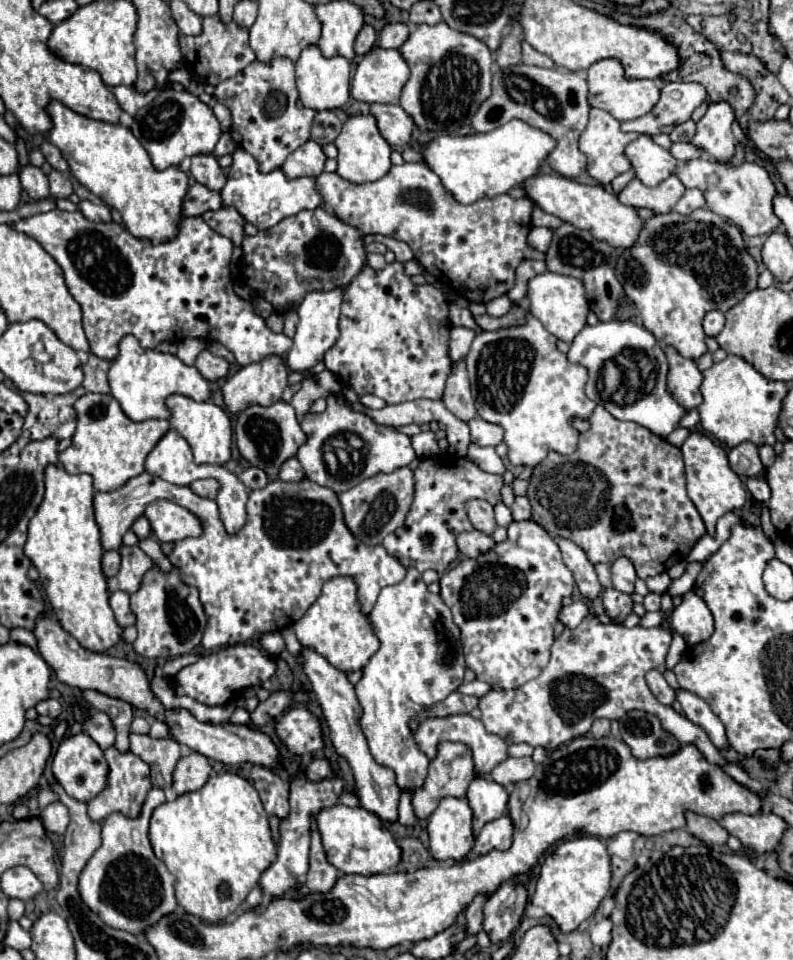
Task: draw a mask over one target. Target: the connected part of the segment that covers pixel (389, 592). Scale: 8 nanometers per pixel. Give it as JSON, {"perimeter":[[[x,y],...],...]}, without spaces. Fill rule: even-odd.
{"perimeter":[[[407,568],[405,578],[399,584],[385,586],[369,612],[369,622],[373,626],[375,636],[379,638],[381,646],[377,654],[365,664],[363,678],[355,684],[357,700],[363,708],[361,716],[361,728],[369,742],[373,758],[381,764],[391,768],[397,774],[397,782],[401,790],[417,790],[423,786],[427,776],[429,758],[419,750],[419,746],[413,740],[413,732],[409,730],[409,720],[423,712],[425,708],[441,702],[451,692],[455,692],[463,684],[465,674],[465,662],[463,662],[463,648],[459,644],[459,628],[451,622],[451,610],[441,600],[439,594],[431,594],[427,590],[427,584],[421,580],[421,572],[415,568]],[[429,616],[435,622],[435,630],[429,632],[421,626],[421,618]]]}

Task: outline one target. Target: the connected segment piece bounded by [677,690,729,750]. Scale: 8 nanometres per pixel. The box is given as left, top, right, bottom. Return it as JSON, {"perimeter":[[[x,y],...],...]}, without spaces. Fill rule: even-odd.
{"perimeter":[[[677,690],[677,700],[681,702],[685,716],[687,716],[693,724],[701,726],[701,728],[707,732],[707,736],[711,738],[711,742],[713,742],[719,750],[727,750],[727,748],[729,748],[729,742],[727,742],[725,728],[723,728],[721,720],[711,712],[709,704],[707,704],[703,698],[699,698],[699,696],[695,696],[695,694],[687,692],[687,690]]]}

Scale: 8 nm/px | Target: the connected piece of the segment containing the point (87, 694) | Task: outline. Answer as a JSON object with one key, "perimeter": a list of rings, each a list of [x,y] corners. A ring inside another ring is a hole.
{"perimeter":[[[83,690],[83,698],[89,706],[105,712],[111,718],[113,728],[117,732],[113,746],[119,752],[127,752],[129,750],[129,726],[131,726],[131,720],[133,720],[133,706],[119,700],[119,698],[99,694],[97,690]]]}

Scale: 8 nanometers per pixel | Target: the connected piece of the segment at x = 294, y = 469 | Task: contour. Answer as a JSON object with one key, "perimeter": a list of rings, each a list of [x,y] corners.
{"perimeter":[[[289,458],[283,464],[283,470],[279,474],[279,480],[283,480],[283,482],[299,482],[303,478],[305,478],[305,474],[303,474],[303,468],[301,468],[299,460],[297,458]]]}

